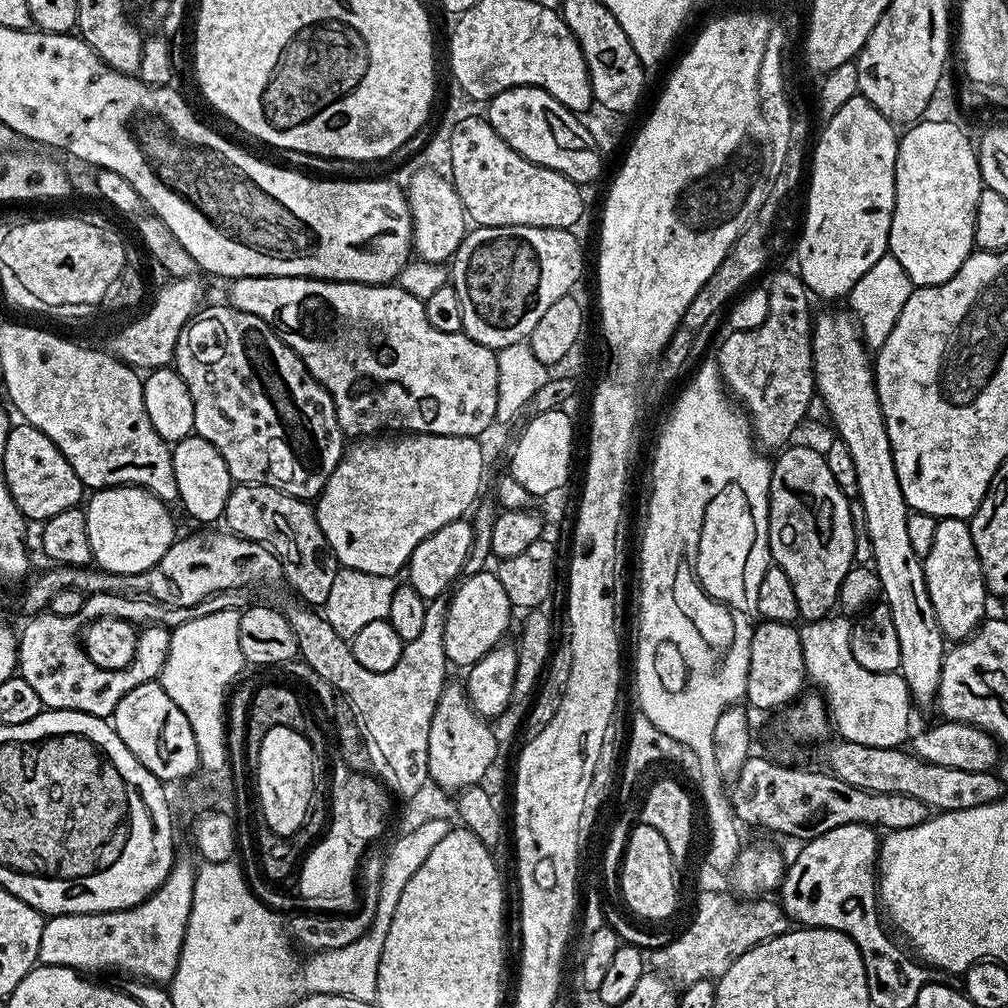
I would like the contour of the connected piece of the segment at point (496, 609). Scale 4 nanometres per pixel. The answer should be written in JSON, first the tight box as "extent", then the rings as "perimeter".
{"extent":[444,570,512,670],"perimeter":[[[485,570],[473,576],[464,576],[455,585],[448,600],[444,645],[449,665],[456,667],[457,664],[461,670],[467,670],[490,654],[490,650],[501,647],[503,640],[500,639],[507,634],[512,615],[512,603],[510,598],[506,598],[506,590],[502,590],[502,582],[498,582],[495,571]]]}

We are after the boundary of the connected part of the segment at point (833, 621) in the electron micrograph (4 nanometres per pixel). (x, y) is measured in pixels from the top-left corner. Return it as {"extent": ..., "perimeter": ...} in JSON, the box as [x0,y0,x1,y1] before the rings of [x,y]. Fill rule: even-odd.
{"extent":[799,614,913,747],"perimeter":[[[829,614],[823,620],[813,620],[804,626],[808,628],[801,627],[799,629],[807,679],[811,683],[813,680],[814,683],[820,684],[819,691],[826,701],[831,727],[835,731],[836,728],[840,731],[838,733],[839,739],[858,742],[862,746],[901,747],[910,736],[908,723],[912,720],[913,698],[909,694],[906,682],[899,671],[875,672],[874,670],[866,670],[866,666],[858,666],[858,658],[854,658],[854,654],[850,650],[852,625],[853,621],[847,615]]]}

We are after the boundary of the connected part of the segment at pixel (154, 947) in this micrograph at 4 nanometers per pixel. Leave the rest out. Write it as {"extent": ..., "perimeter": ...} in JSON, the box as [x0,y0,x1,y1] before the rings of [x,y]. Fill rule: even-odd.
{"extent":[38,859,195,985],"perimeter":[[[177,859],[162,886],[133,908],[45,919],[42,942],[38,942],[39,963],[49,968],[75,968],[84,974],[129,972],[129,977],[167,985],[178,970],[182,942],[194,902],[195,881],[194,864]]]}

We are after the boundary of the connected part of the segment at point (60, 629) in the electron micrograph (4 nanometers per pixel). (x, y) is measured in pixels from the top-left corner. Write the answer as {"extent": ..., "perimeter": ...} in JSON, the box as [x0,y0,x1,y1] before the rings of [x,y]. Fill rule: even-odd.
{"extent":[16,593,171,717],"perimeter":[[[89,593],[81,610],[70,616],[62,616],[49,610],[27,617],[24,629],[19,629],[16,645],[18,676],[30,684],[38,694],[43,707],[48,710],[85,712],[91,716],[111,717],[113,710],[134,690],[134,686],[155,681],[164,668],[169,652],[171,631],[166,627],[150,626],[137,635],[136,656],[129,667],[108,671],[94,666],[85,654],[81,640],[82,625],[104,616],[126,614],[131,601],[112,594]]]}

